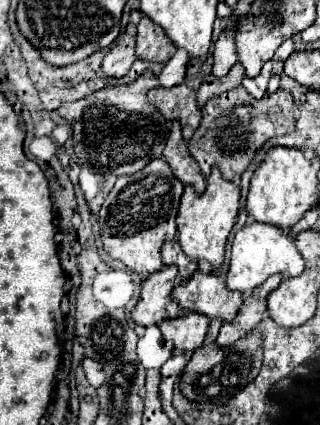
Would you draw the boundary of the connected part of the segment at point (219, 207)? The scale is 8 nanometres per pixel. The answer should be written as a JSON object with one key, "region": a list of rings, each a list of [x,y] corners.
{"region":[[[212,168],[212,174],[208,176],[208,184],[202,196],[196,196],[190,186],[184,188],[176,226],[178,226],[178,242],[188,260],[198,260],[198,262],[206,260],[212,270],[216,270],[224,262],[224,246],[238,216],[238,202],[240,202],[240,186],[230,180],[224,180],[218,168]]]}

